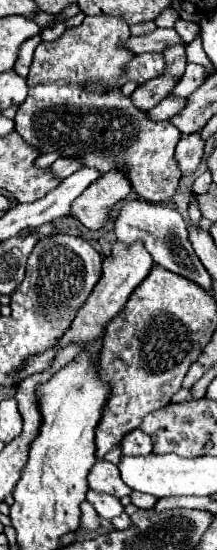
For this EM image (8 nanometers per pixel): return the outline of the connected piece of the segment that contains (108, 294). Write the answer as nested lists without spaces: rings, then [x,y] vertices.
[[[116,241],[114,247],[112,247],[112,253],[110,253],[110,255],[104,259],[104,263],[102,263],[102,277],[100,277],[98,285],[94,287],[94,291],[92,291],[92,295],[88,297],[88,301],[84,303],[84,307],[78,311],[78,315],[76,315],[72,327],[70,327],[70,329],[66,331],[66,335],[58,341],[56,347],[52,347],[50,351],[44,351],[42,355],[34,355],[34,359],[28,359],[28,363],[26,363],[26,367],[24,367],[24,371],[22,371],[20,377],[26,379],[26,377],[32,375],[32,373],[44,371],[44,369],[52,363],[52,359],[54,359],[54,355],[58,353],[58,349],[62,349],[64,345],[76,343],[76,341],[86,343],[86,341],[94,341],[96,337],[100,337],[104,325],[106,325],[120,309],[124,309],[124,303],[128,301],[130,293],[146,279],[146,275],[150,273],[152,265],[154,265],[154,263],[152,263],[152,259],[150,259],[150,253],[146,251],[146,247],[142,247],[142,243],[124,245],[124,243],[118,243],[118,241]]]

